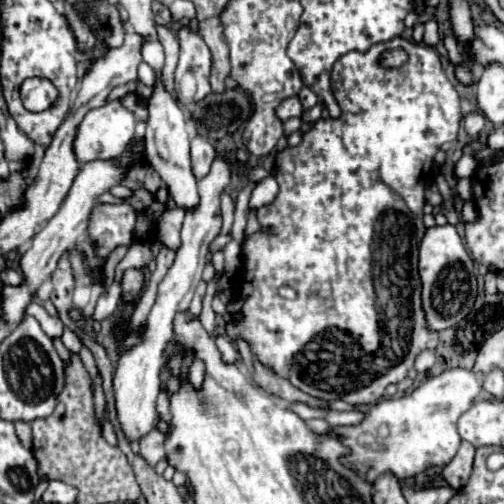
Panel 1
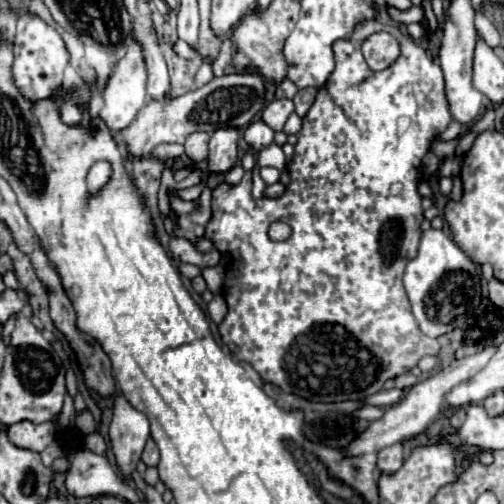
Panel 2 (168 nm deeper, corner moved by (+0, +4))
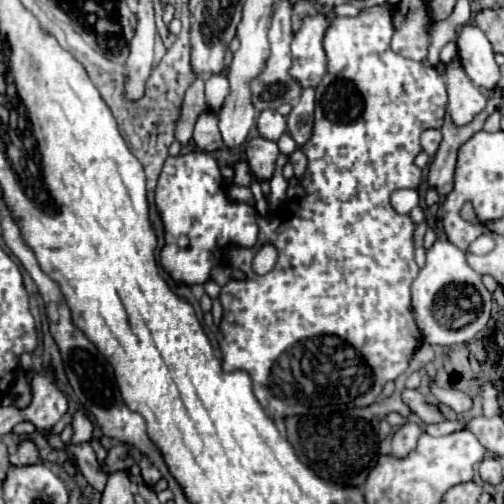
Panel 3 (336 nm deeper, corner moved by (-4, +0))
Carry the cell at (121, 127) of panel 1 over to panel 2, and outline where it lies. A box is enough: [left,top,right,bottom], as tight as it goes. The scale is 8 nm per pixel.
[98,39,146,129]

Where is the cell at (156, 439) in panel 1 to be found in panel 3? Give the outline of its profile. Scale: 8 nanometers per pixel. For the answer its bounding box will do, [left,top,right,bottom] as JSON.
[140,455,162,485]

